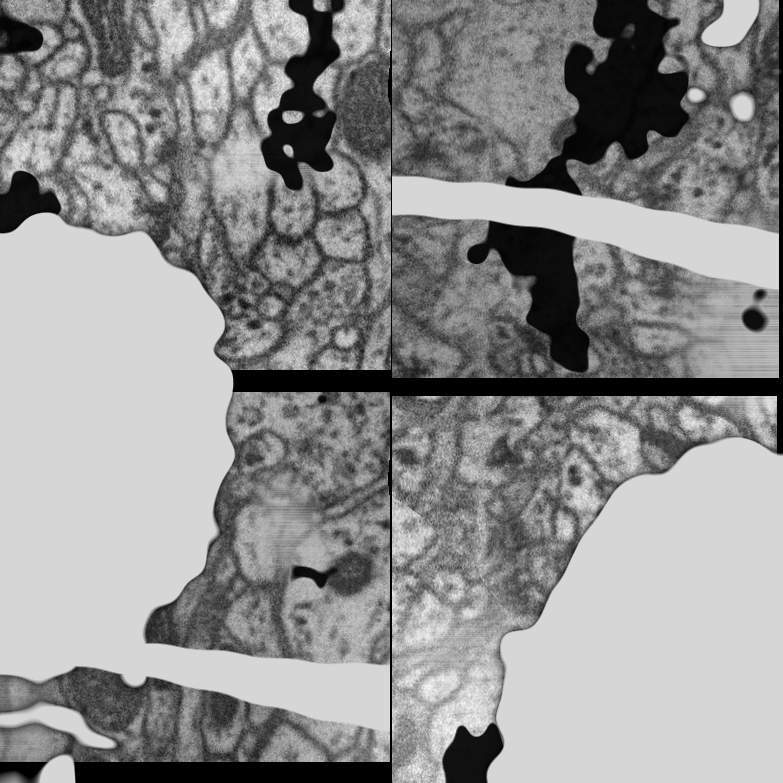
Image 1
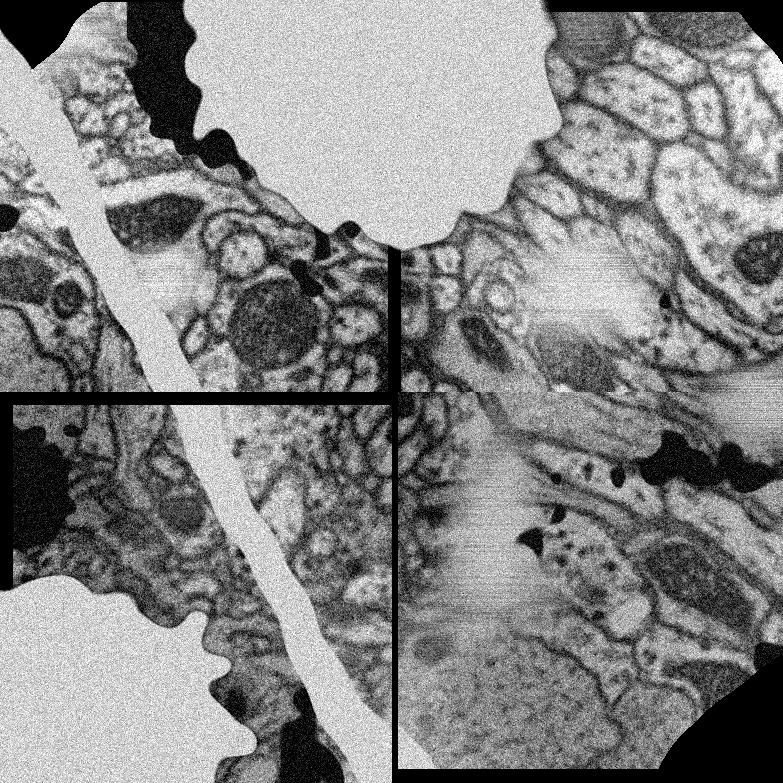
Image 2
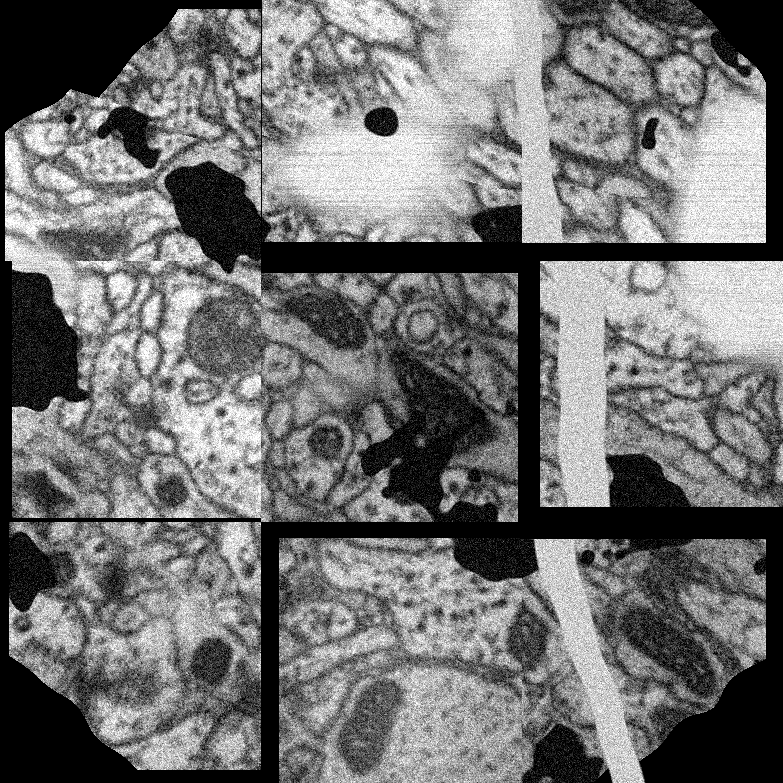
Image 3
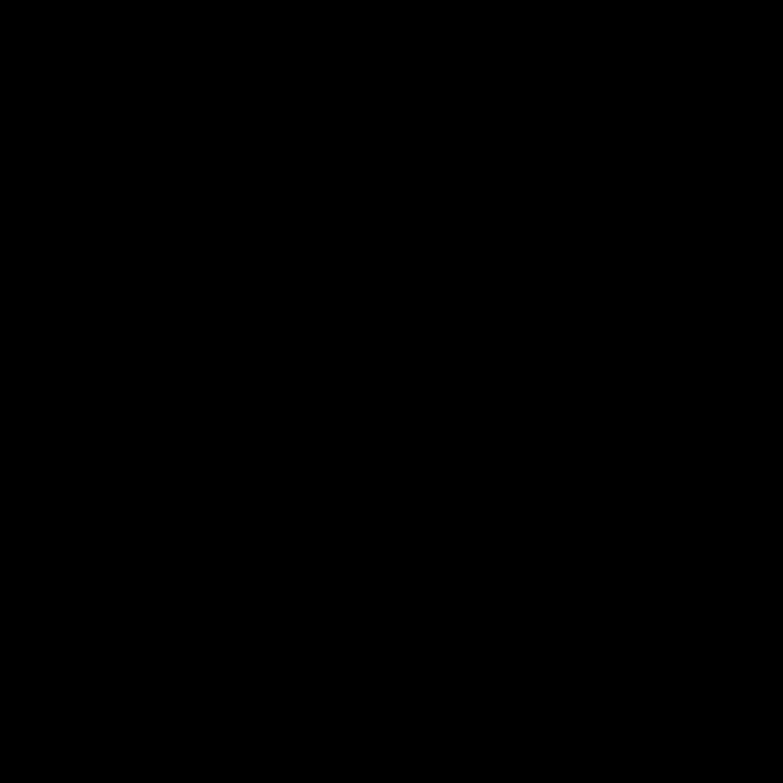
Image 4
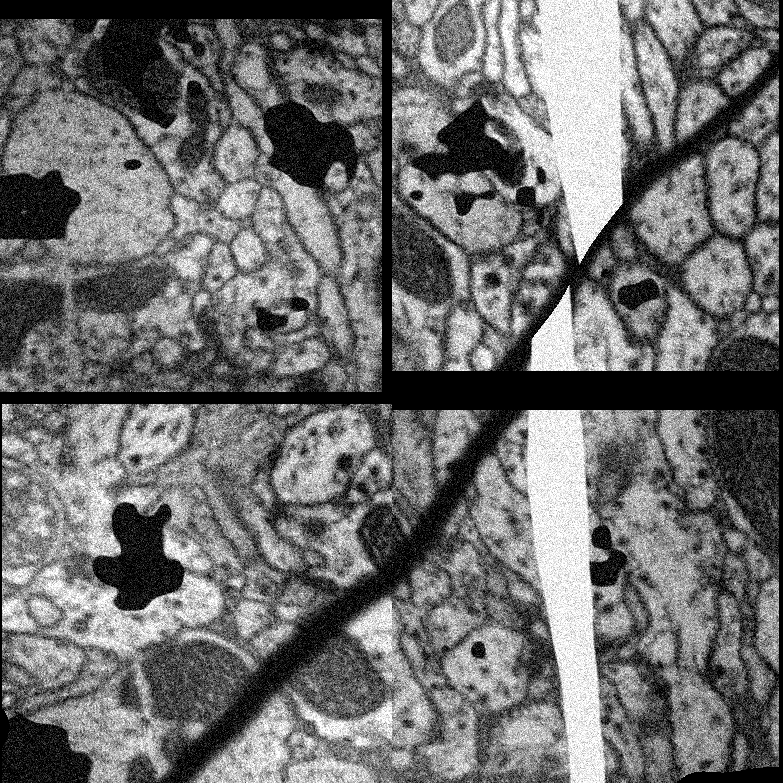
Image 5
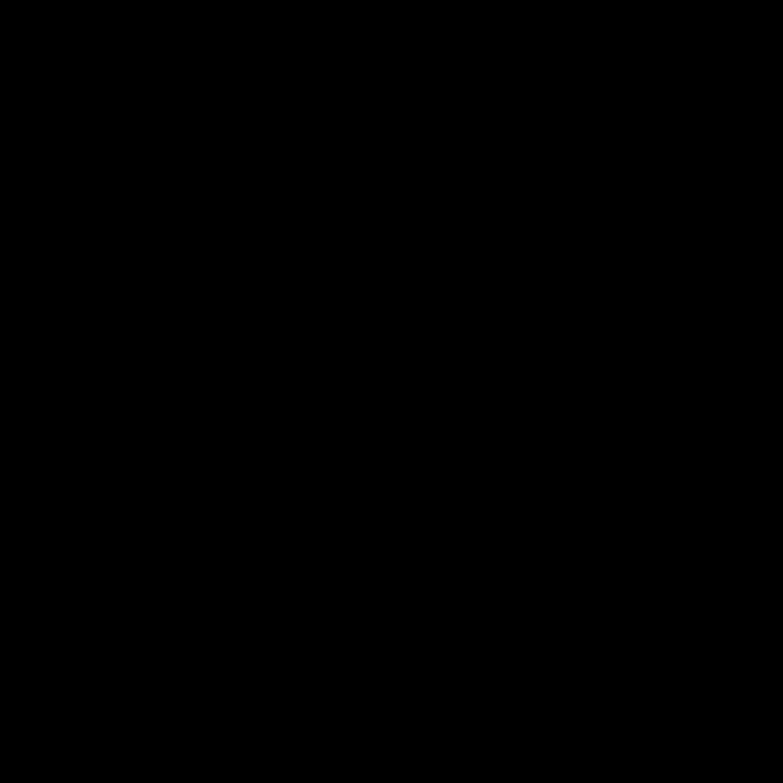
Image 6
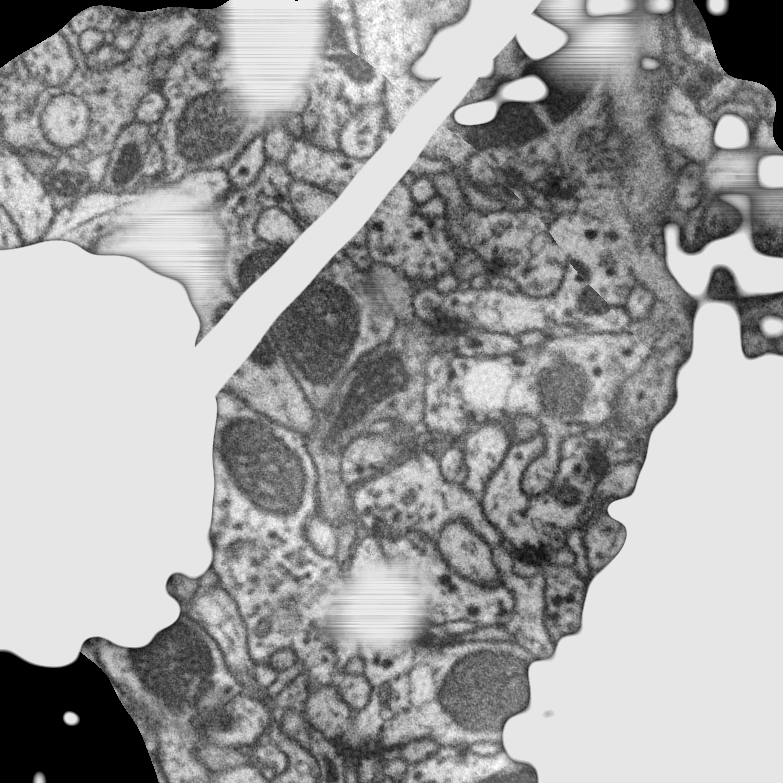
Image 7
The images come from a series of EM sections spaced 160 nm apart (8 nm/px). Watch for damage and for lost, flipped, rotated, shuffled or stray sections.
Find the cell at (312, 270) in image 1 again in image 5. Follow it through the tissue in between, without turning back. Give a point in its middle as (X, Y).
(716, 4)

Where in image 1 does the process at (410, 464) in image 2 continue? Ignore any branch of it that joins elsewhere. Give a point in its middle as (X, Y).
(654, 341)

